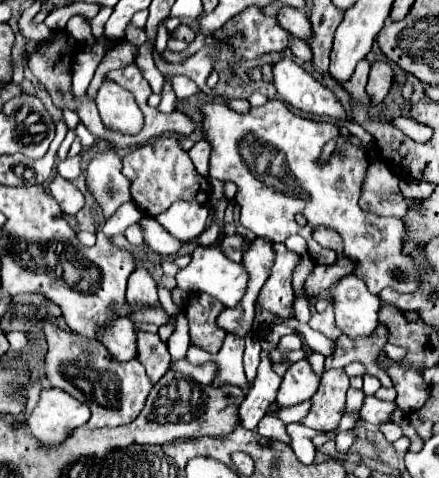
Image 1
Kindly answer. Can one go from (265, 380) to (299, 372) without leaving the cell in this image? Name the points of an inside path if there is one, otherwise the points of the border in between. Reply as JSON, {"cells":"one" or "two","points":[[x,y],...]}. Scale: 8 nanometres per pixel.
{"cells":"two","points":[[272,362],[272,369],[275,371],[275,374],[283,376],[282,384],[280,385],[276,402]]}

